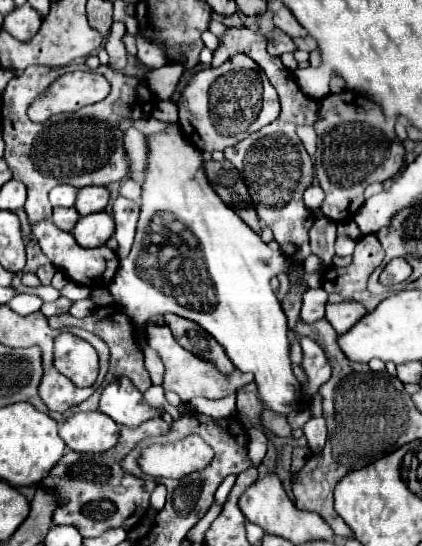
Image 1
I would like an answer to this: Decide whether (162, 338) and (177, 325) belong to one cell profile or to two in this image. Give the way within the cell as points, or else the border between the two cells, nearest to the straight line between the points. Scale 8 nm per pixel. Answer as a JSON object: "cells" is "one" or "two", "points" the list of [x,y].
{"cells":"two","points":[[165,325],[170,327],[176,342],[182,348],[185,348],[188,352],[193,352],[198,358],[212,363],[222,374],[232,375],[235,369]]}

